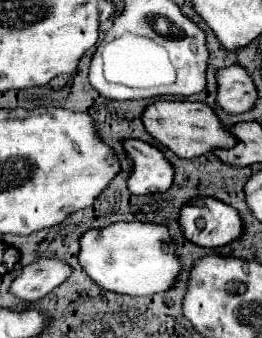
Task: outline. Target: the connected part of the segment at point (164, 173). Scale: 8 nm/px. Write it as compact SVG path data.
M126 140L124 148L134 160L134 170L128 178L132 194L156 194L172 186L174 168L156 146L140 140Z

